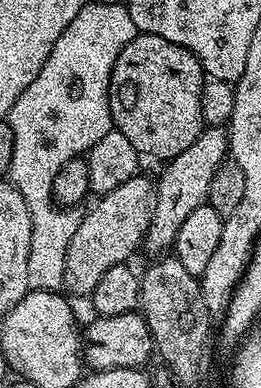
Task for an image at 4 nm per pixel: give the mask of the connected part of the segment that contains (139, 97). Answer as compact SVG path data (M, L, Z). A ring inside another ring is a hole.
M137 33L134 41L118 53L118 61L114 61L114 69L108 86L108 104L112 114L115 130L127 137L130 145L140 152L141 156L153 155L159 161L167 161L178 157L182 149L190 149L194 141L206 126L202 117L202 89L206 76L198 57L192 51L187 51L182 45L174 45L157 35Z

